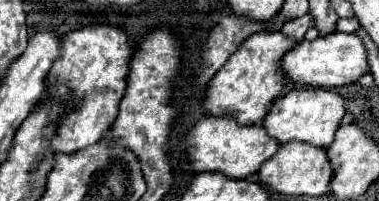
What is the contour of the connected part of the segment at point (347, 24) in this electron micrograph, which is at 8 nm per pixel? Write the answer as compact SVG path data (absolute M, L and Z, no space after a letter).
M339 18L336 22L336 30L344 33L354 33L360 24L356 18Z

